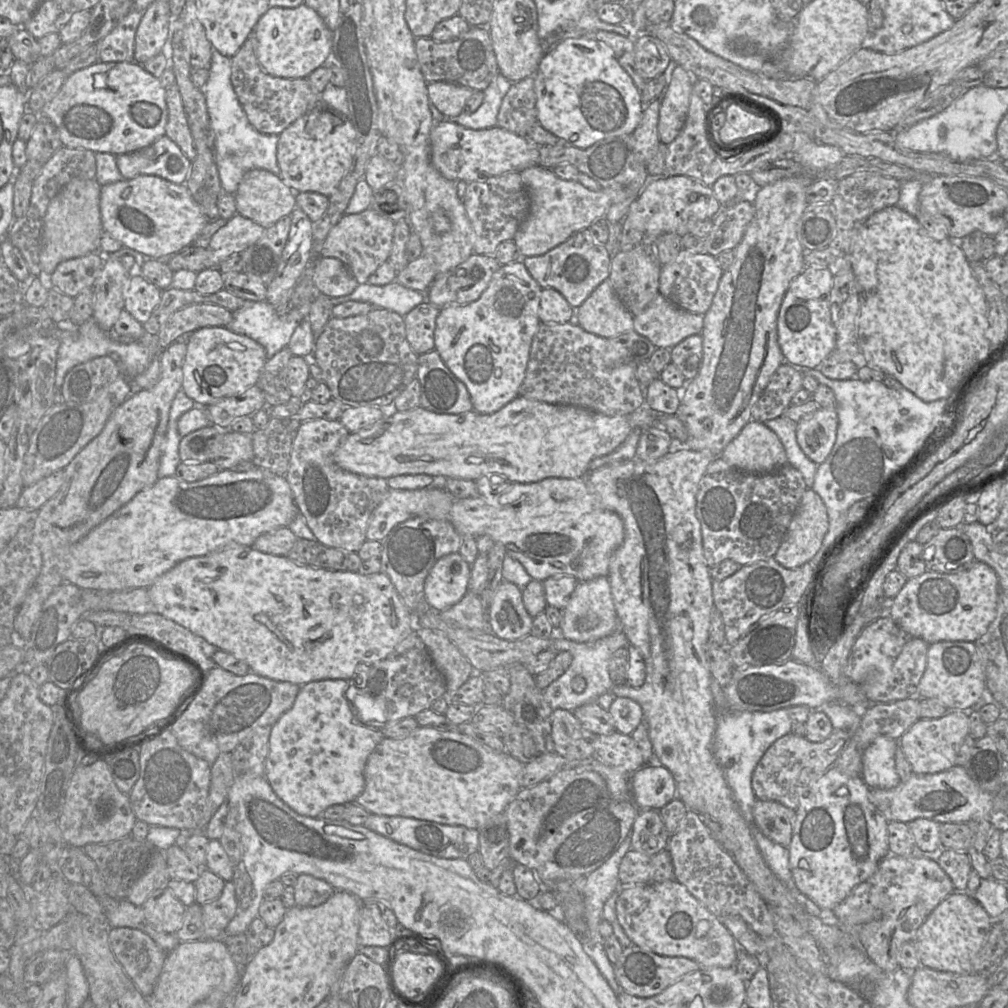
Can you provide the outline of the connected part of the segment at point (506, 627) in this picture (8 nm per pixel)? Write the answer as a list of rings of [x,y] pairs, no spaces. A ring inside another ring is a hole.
[[[502,581],[487,610],[488,629],[497,637],[516,641],[531,633],[533,618],[522,601],[522,590]]]

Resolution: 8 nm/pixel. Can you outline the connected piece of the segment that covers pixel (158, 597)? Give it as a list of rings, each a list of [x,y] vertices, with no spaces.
[[[235,542],[207,555],[179,562],[158,577],[148,587],[148,593],[156,613],[244,661],[250,672],[299,686],[320,680],[349,680],[360,664],[385,659],[415,629],[412,613],[383,572],[361,575],[314,568]]]

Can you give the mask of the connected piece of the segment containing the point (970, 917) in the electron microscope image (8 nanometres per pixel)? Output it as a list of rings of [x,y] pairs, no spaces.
[[[954,891],[919,927],[914,939],[921,966],[960,975],[974,974],[974,959],[986,943],[994,920],[969,892]]]

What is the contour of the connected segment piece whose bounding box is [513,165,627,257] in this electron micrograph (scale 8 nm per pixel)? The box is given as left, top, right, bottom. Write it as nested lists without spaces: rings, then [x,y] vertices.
[[[540,165],[526,168],[519,173],[531,199],[529,213],[513,237],[523,257],[545,254],[577,232],[588,229],[597,219],[605,217],[613,203],[627,198],[627,193],[623,190],[602,188],[592,191],[579,181],[561,179],[552,169]]]

